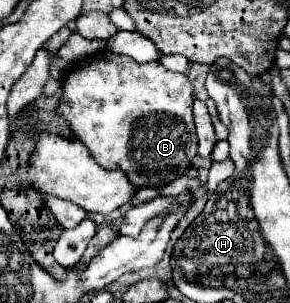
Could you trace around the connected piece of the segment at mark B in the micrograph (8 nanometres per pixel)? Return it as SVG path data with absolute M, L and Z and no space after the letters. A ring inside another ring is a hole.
M105 54L105 60L89 58L63 80L59 114L67 118L75 136L91 150L93 158L109 170L121 168L135 186L159 188L183 176L197 154L197 134L193 122L193 86L185 74L167 70L161 62L139 64L123 54Z

